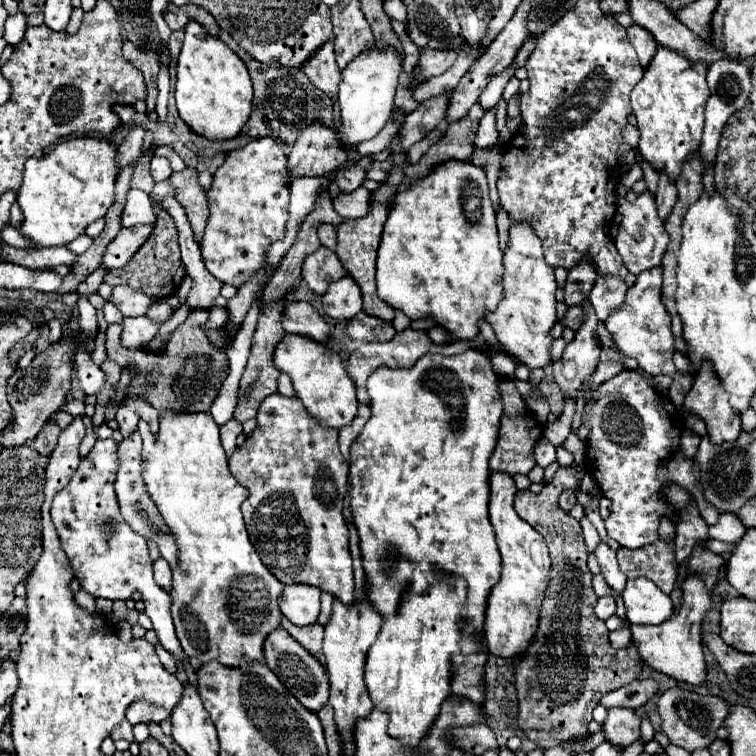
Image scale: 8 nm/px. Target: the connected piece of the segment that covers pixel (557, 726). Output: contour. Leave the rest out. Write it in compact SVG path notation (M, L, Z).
M571 464L559 466L553 482L543 486L539 494L533 494L531 490L515 494L517 514L545 538L553 560L551 582L545 590L537 634L527 648L527 654L515 664L519 698L517 724L541 750L561 746L561 742L569 742L569 738L585 738L585 734L589 734L587 724L593 718L593 708L603 694L633 682L645 664L637 654L635 642L627 648L615 650L609 644L605 622L593 612L597 596L591 586L593 574L587 568L587 548L581 524L557 504L563 490L575 490L579 484L577 470Z

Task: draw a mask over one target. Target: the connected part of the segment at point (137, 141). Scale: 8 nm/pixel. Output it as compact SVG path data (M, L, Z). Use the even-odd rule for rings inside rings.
M135 124L127 130L123 142L119 144L119 156L117 156L117 162L119 162L121 168L125 168L129 162L139 158L143 136L145 136L145 130L139 124Z

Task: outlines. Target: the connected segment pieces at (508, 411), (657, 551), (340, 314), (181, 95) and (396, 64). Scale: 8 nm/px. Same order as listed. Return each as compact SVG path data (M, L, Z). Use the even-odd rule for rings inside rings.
M501 378L499 380L499 394L501 394L501 402L503 402L503 418L501 418L501 426L499 426L497 446L495 446L495 452L489 460L489 468L491 468L491 472L507 472L509 476L529 474L535 468L533 448L535 448L535 442L539 440L539 436L543 434L543 426L527 410L519 390L515 388L515 380Z
M655 540L653 544L629 550L617 550L619 568L627 578L651 578L665 594L671 594L677 580L677 564L673 556L673 542Z
M343 276L329 284L329 290L321 298L323 310L333 320L349 320L361 312L361 290L351 276Z
M197 22L185 26L185 42L177 60L177 112L199 136L209 140L235 138L251 114L253 88L243 60L221 40L209 36Z
M375 46L357 56L345 70L343 70L343 80L339 84L339 96L337 104L341 110L341 126L339 130L339 142L343 148L353 148L365 140L371 140L379 134L379 130L385 126L387 118L391 116L393 110L393 98L395 98L395 88L399 82L399 72L401 72L403 60L393 48L377 50Z

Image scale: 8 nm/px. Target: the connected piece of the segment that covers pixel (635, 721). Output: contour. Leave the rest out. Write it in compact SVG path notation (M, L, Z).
M611 708L607 714L607 720L603 724L605 728L605 738L611 742L615 748L623 750L635 740L641 738L639 734L639 718L635 716L633 710L629 708Z

